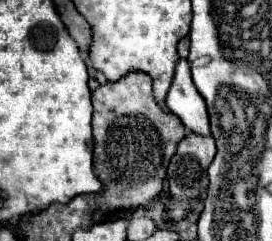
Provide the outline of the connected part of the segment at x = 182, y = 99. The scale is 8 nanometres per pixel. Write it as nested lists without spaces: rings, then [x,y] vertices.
[[[179,59],[179,63],[177,63],[175,79],[173,79],[173,85],[167,95],[167,105],[183,121],[187,131],[193,131],[199,135],[209,135],[207,107],[191,79],[189,63],[185,59]]]

